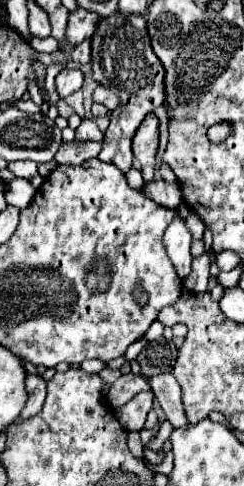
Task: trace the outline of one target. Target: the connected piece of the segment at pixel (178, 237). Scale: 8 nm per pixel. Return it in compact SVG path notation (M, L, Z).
M175 214L173 222L169 224L169 228L165 230L165 248L167 248L167 254L179 274L179 278L187 278L189 272L191 272L191 252L189 252L189 246L191 246L191 232L187 230L185 226L185 220Z

